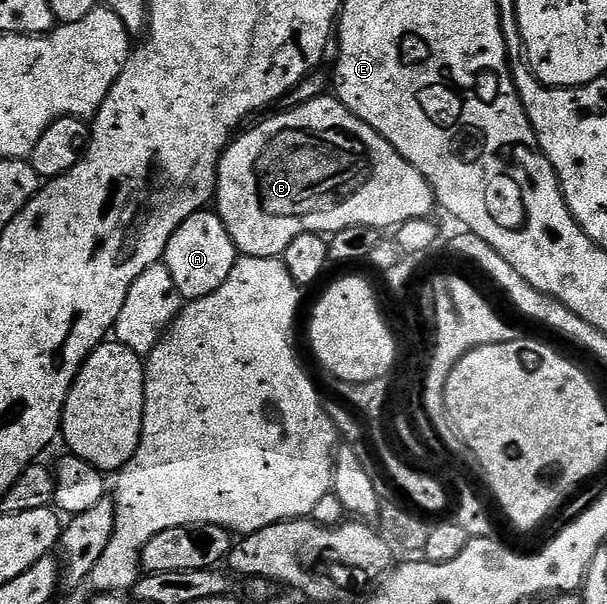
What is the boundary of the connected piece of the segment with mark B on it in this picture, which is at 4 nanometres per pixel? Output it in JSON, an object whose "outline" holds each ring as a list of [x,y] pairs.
{"outline":[[[327,95],[298,102],[294,111],[262,118],[258,127],[242,130],[226,148],[217,166],[215,210],[242,256],[275,259],[284,256],[287,245],[303,233],[332,237],[339,230],[359,226],[396,229],[408,219],[430,214],[431,188],[419,169],[411,166],[371,125],[348,111],[340,99],[328,99]]]}

